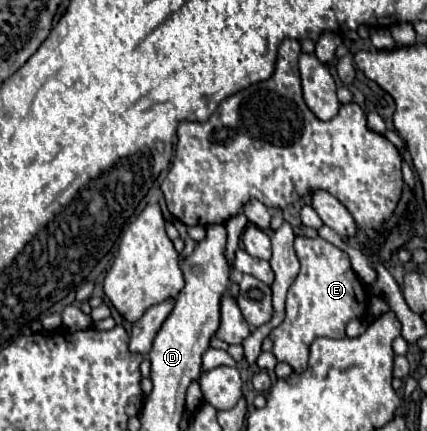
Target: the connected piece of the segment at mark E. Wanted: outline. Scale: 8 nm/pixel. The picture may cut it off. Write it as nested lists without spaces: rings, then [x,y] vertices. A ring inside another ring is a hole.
[[[296,236],[294,250],[300,260],[300,272],[288,290],[286,318],[278,328],[270,332],[270,340],[274,342],[272,354],[276,356],[276,360],[290,364],[296,374],[302,374],[306,370],[308,346],[312,344],[312,340],[318,336],[344,338],[346,322],[352,318],[362,318],[366,314],[368,300],[346,252],[338,250],[318,236]]]

